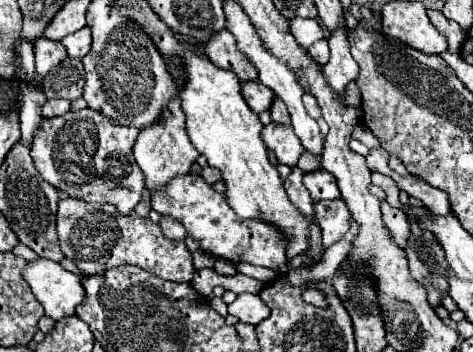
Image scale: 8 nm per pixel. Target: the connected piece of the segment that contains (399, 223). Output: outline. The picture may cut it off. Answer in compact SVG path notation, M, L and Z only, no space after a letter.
M385 200L381 202L381 212L383 212L383 222L391 230L395 242L401 248L405 248L405 240L409 238L409 222L407 222L407 216L399 208L389 206Z

